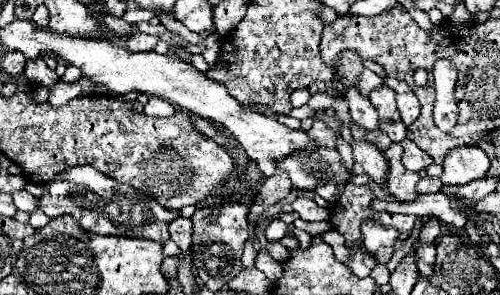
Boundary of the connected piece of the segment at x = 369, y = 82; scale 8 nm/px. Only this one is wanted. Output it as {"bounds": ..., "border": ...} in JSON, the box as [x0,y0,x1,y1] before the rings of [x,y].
{"bounds":[358,68,384,96],"border":[[[364,68],[360,78],[358,78],[358,90],[360,90],[362,96],[368,96],[376,86],[382,86],[382,84],[384,84],[382,78],[378,74],[374,74],[372,70],[368,70],[368,68]]]}

